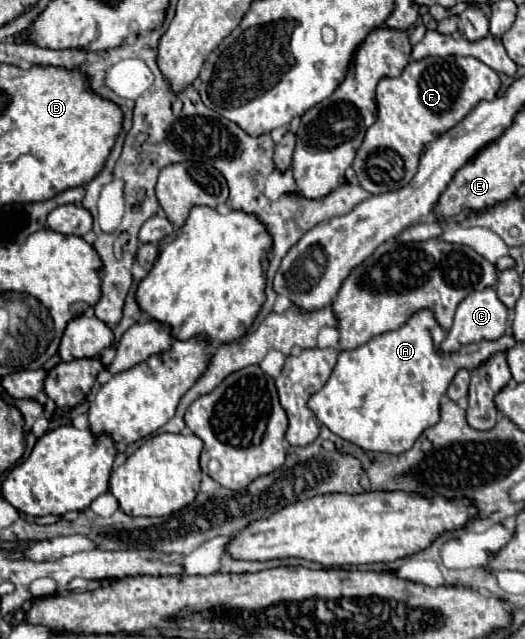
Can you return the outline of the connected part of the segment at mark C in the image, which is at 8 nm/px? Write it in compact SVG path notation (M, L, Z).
M486 288L486 290L480 290L480 292L472 292L468 294L456 308L456 316L454 316L454 324L452 328L448 330L444 342L440 344L440 350L444 354L450 354L450 352L456 352L460 350L464 344L470 344L470 342L480 342L480 340L496 340L500 338L504 332L506 332L506 316L508 316L508 310L506 306L502 306L502 302L498 300L496 296L496 290L494 288Z

